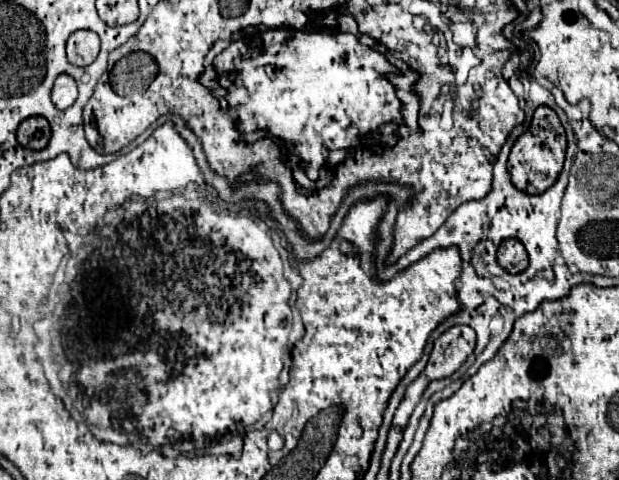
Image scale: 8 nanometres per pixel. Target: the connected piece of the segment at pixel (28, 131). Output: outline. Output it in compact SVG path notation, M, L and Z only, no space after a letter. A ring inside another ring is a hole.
M29 117L17 129L17 139L27 149L45 149L51 137L51 129L45 117Z

